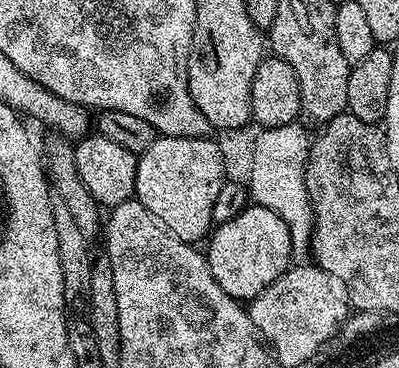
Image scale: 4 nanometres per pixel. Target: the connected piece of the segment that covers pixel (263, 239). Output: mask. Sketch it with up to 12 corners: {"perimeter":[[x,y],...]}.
{"perimeter":[[250,204],[206,245],[222,292],[256,298],[293,265],[290,228]]}

